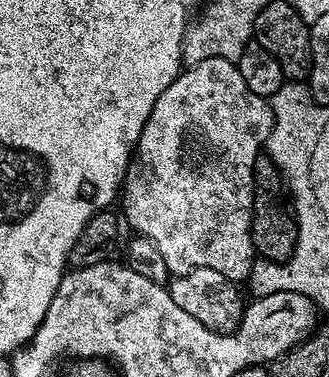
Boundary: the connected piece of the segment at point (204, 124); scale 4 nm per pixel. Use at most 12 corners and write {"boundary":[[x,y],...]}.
{"boundary":[[230,58],[181,69],[124,173],[172,276],[252,270],[272,131]]}

